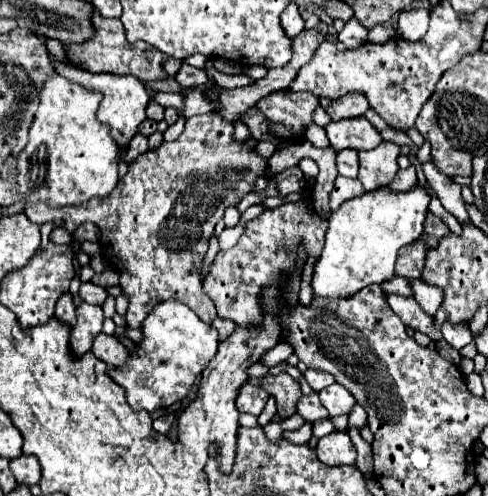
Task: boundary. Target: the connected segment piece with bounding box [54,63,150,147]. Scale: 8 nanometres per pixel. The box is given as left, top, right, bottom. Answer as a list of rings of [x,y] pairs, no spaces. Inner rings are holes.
[[[54,63],[56,73],[86,87],[88,91],[98,91],[102,93],[102,103],[96,111],[96,119],[100,123],[110,125],[110,133],[114,137],[114,141],[122,147],[128,145],[130,139],[134,137],[134,133],[138,133],[138,125],[146,119],[146,105],[150,101],[150,95],[144,87],[144,83],[138,77],[130,77],[130,75],[114,75],[114,73],[90,73],[90,71],[78,71],[72,65],[62,65],[62,63]]]

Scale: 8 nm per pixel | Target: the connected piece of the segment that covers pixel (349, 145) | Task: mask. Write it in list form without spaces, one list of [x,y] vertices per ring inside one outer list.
[[[366,117],[332,121],[326,125],[326,133],[328,133],[330,145],[336,151],[374,149],[374,147],[378,147],[378,143],[382,143],[380,131]]]

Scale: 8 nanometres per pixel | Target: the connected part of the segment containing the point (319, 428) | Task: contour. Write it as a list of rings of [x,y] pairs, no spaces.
[[[320,419],[320,421],[316,421],[316,423],[312,425],[312,435],[314,435],[316,439],[320,439],[320,437],[332,433],[332,431],[334,431],[334,425],[332,425],[330,419]]]

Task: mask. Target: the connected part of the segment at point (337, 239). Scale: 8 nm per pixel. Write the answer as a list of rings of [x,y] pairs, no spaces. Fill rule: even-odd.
[[[416,183],[410,191],[392,191],[386,185],[344,201],[328,217],[326,243],[312,277],[314,295],[350,297],[366,285],[392,279],[398,249],[422,235],[430,199],[430,191]]]

